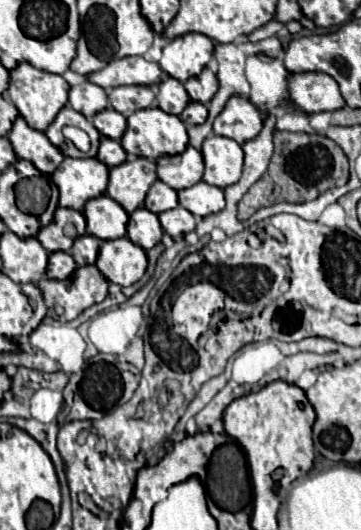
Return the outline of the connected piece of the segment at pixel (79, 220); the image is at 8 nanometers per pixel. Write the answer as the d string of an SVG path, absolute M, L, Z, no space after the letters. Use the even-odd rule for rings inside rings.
M84 205L80 211L76 211L76 209L72 209L72 211L66 211L68 213L68 219L66 219L66 225L64 225L64 233L68 235L68 237L72 237L75 239L76 237L82 235L90 235L90 231L88 231L88 215L86 215L86 211L88 211L88 207ZM66 229L73 229L73 235Z

